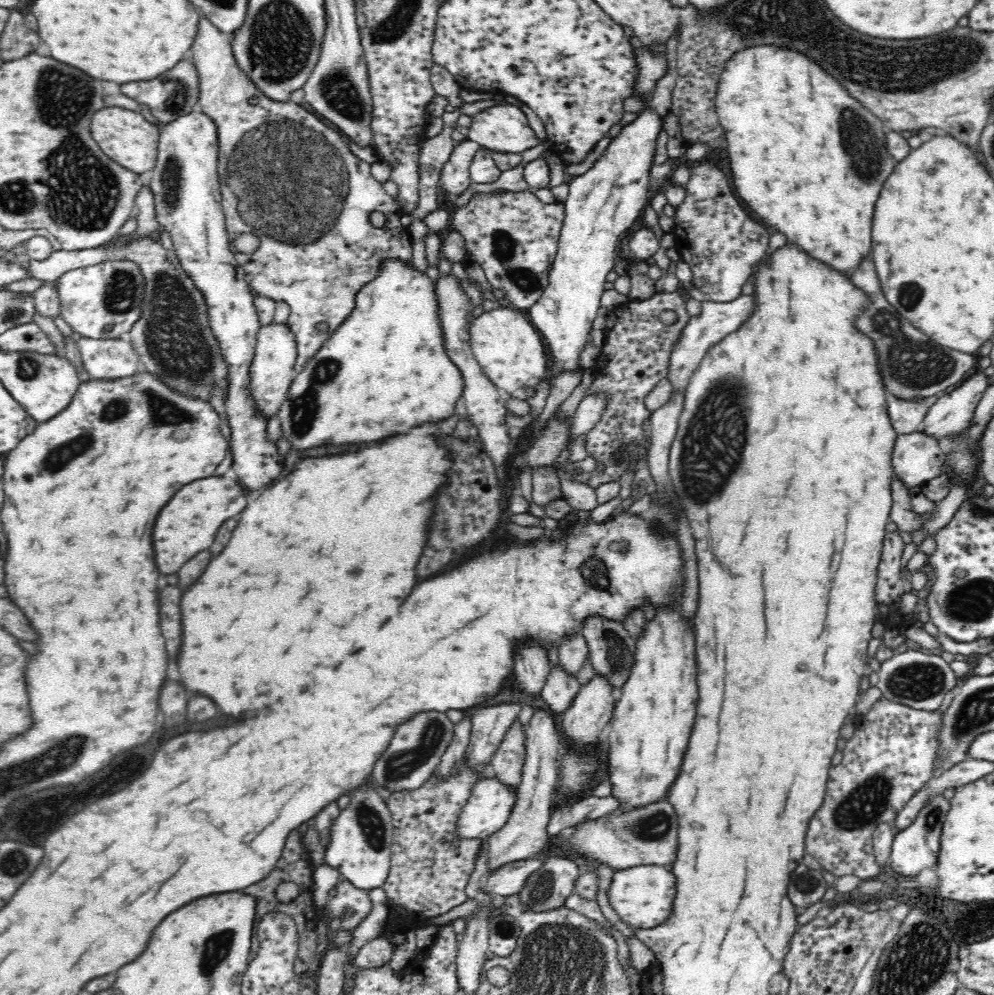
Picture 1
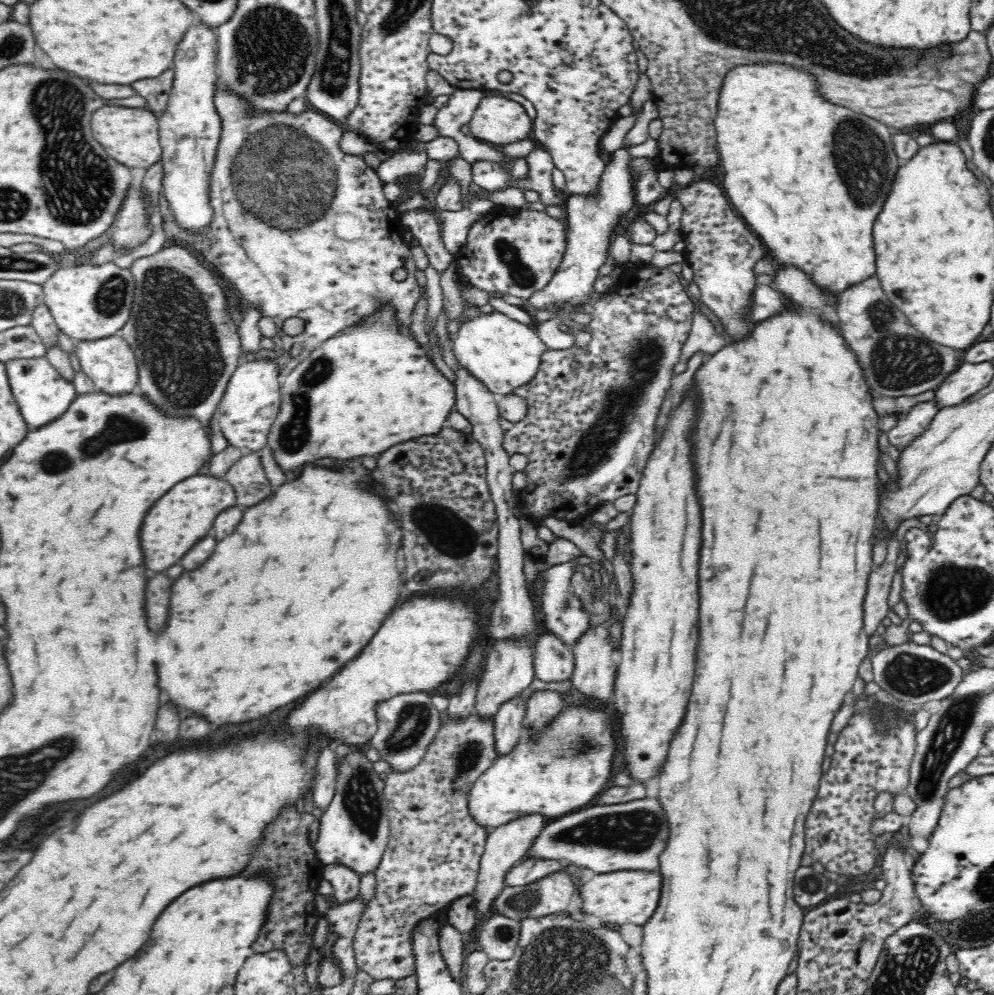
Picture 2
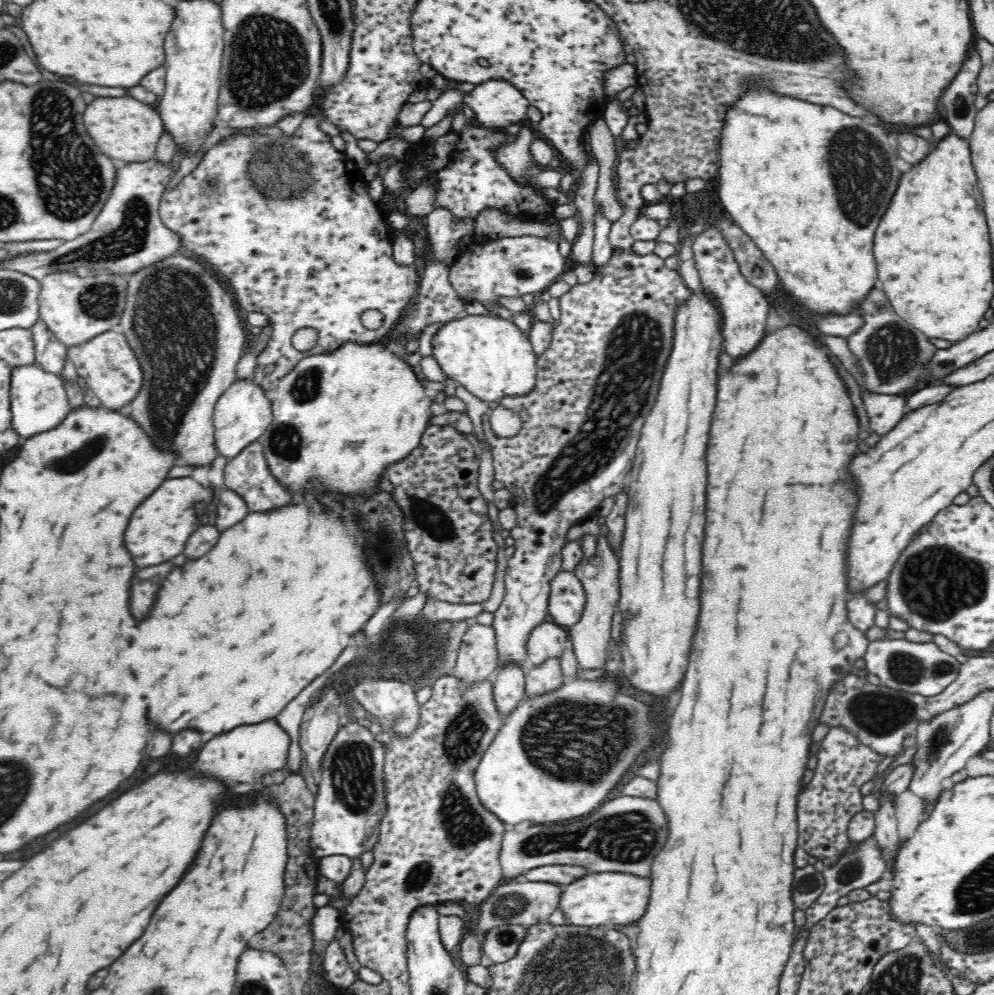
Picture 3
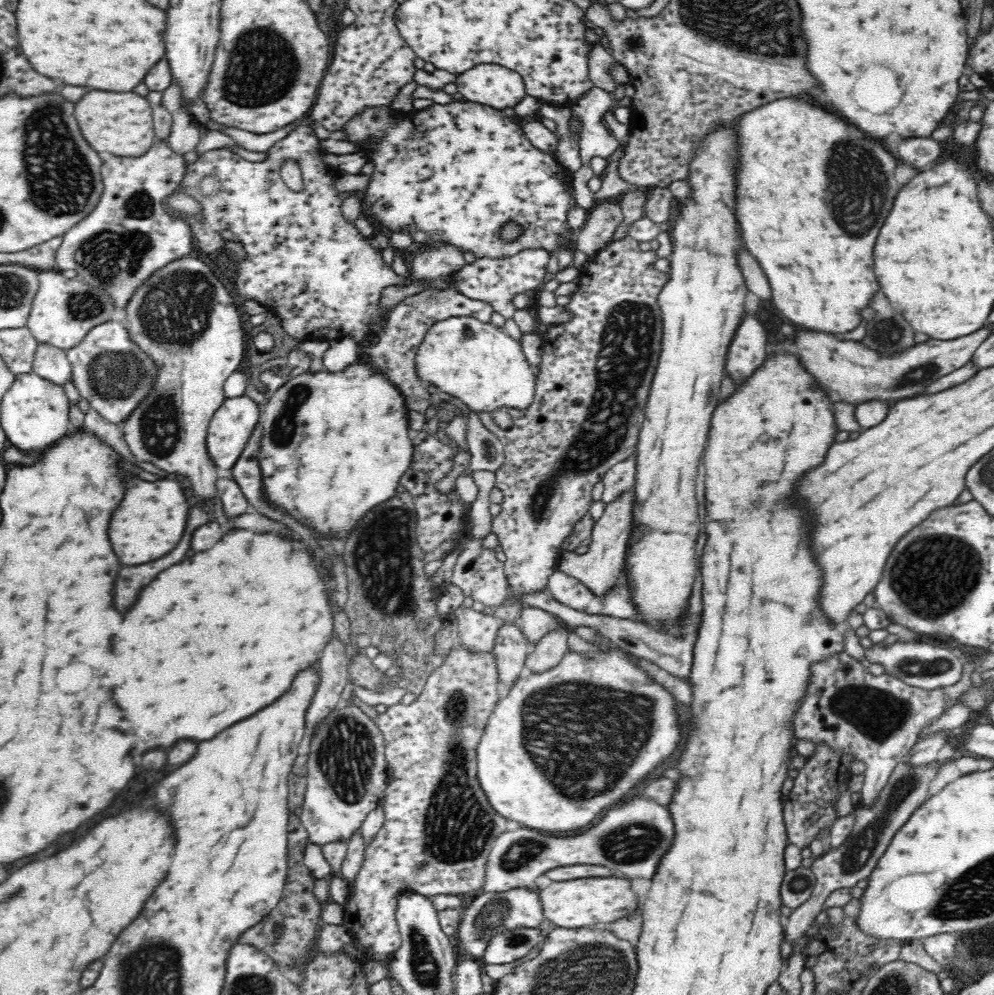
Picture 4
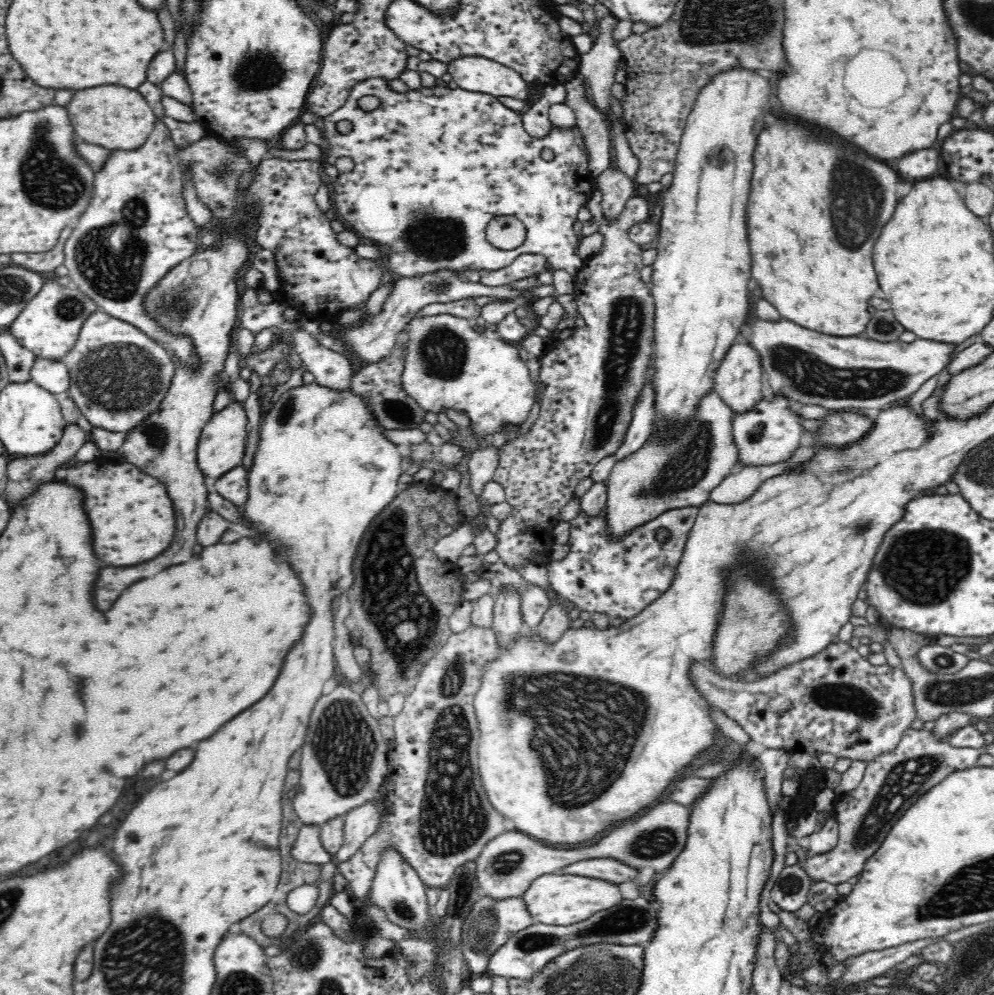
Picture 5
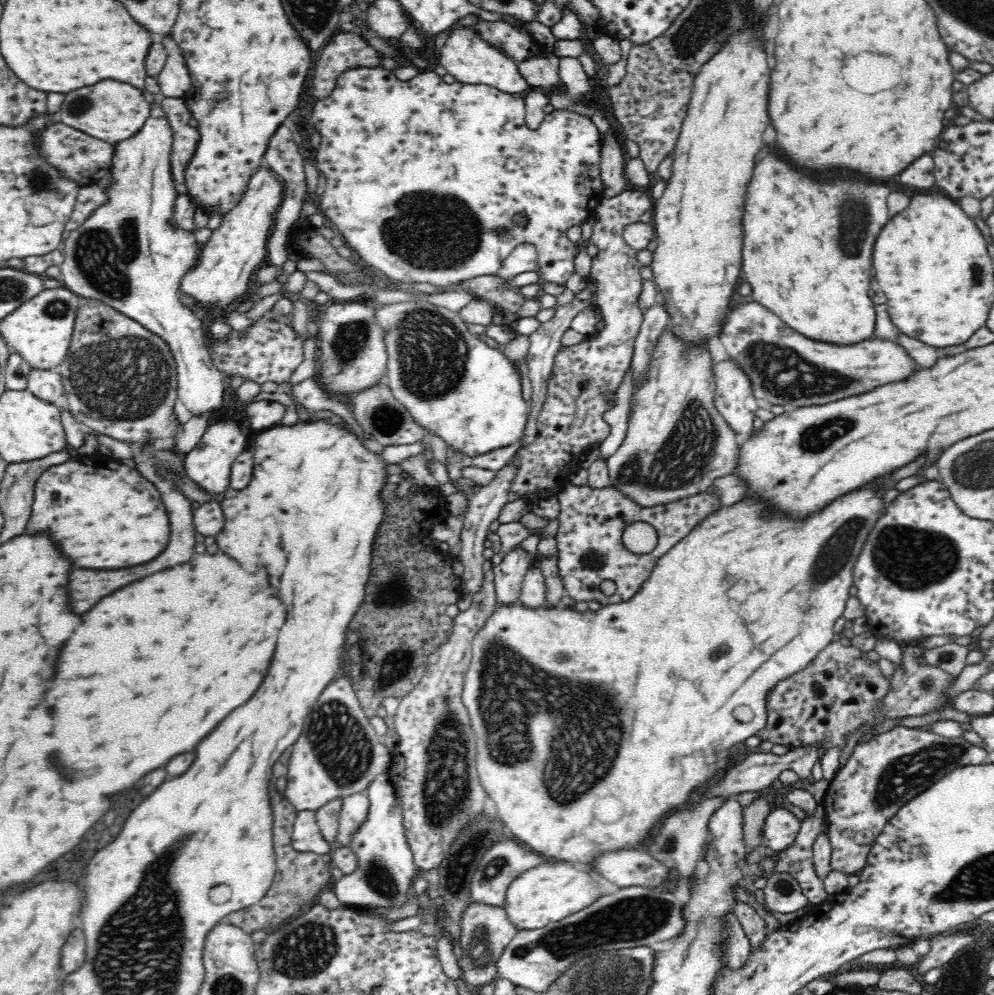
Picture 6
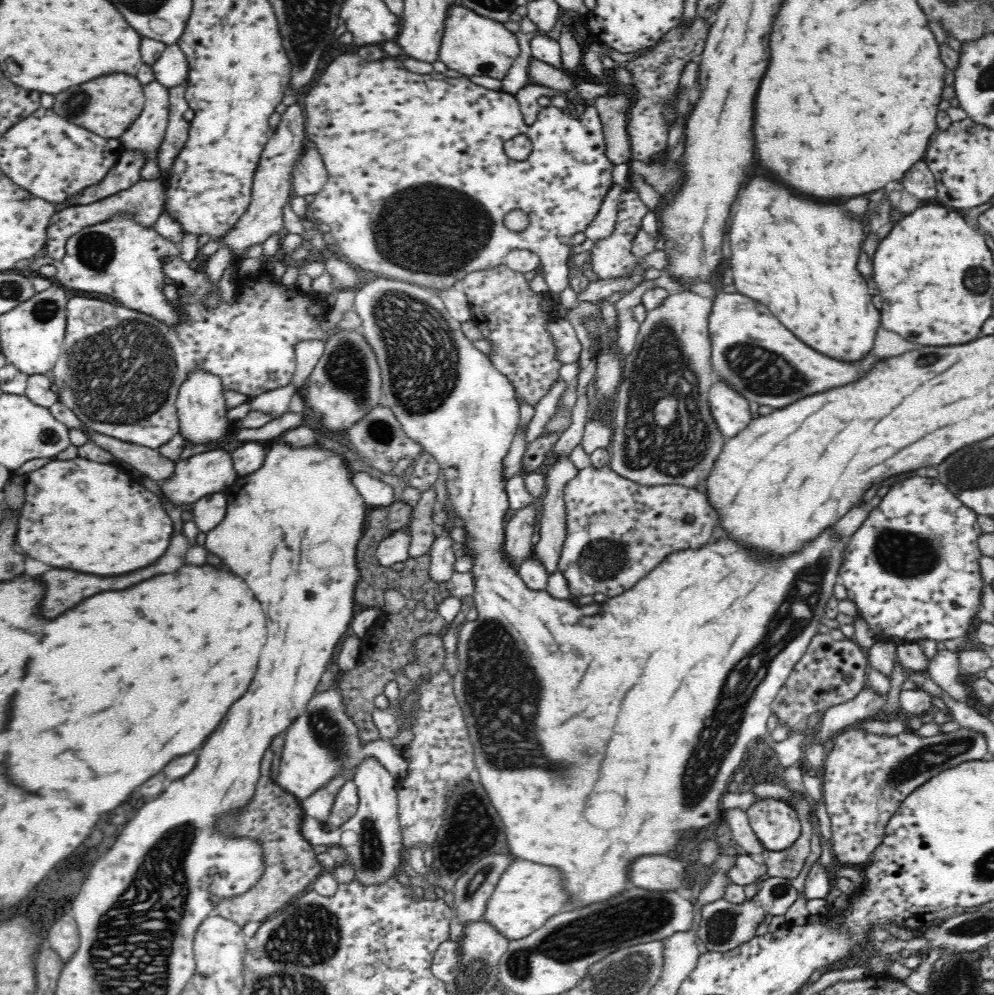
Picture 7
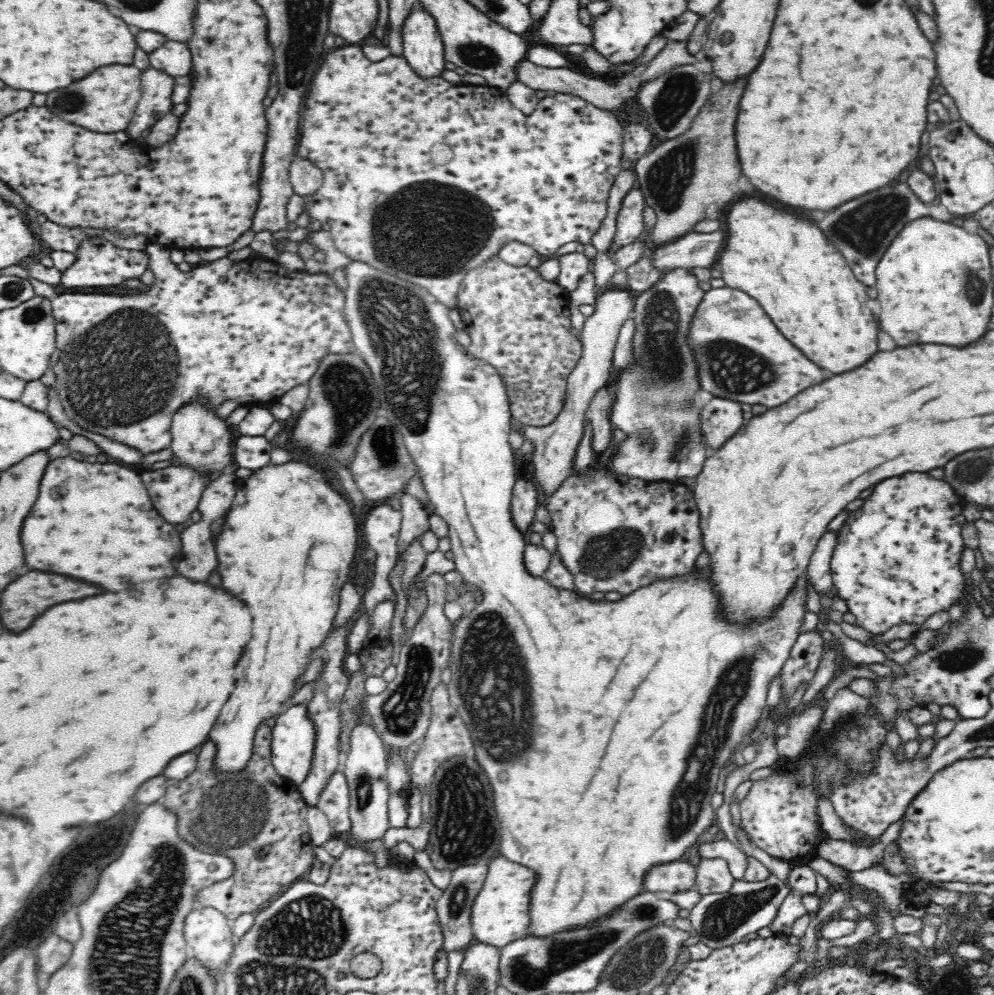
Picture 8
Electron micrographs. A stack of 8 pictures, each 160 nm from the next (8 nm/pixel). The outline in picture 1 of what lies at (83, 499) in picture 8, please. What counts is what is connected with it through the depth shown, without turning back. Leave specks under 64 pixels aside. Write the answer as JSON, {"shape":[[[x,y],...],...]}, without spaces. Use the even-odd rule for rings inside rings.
{"shape":[[[212,476],[184,486],[160,512],[154,526],[154,550],[162,574],[178,572],[198,552],[210,548],[218,528],[246,508],[246,496],[237,481]]]}

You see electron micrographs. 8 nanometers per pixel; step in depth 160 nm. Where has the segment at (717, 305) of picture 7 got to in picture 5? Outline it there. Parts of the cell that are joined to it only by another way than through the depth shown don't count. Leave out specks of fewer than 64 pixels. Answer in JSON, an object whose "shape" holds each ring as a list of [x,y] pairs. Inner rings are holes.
{"shape":[[[754,318],[749,326],[745,326],[741,337],[748,340],[760,353],[761,366],[768,376],[768,384],[775,394],[782,394],[797,405],[815,404],[824,408],[864,408],[878,412],[896,402],[906,401],[914,394],[922,382],[930,380],[938,372],[942,372],[948,362],[955,356],[957,345],[946,342],[877,342],[861,336],[839,337],[838,335],[818,334],[814,330],[806,330],[788,320],[766,321]]]}

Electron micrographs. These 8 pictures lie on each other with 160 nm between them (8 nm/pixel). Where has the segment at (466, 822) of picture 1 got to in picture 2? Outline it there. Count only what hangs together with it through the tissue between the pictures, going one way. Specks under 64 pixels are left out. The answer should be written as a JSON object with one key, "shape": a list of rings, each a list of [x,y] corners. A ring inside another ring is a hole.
{"shape":[[[577,701],[565,709],[551,722],[548,730],[540,736],[540,742],[530,741],[530,732],[525,730],[524,736],[519,740],[513,753],[497,756],[490,768],[480,775],[470,788],[468,798],[468,811],[475,824],[489,830],[506,825],[512,820],[516,821],[523,813],[539,812],[547,817],[556,817],[580,806],[590,804],[596,800],[598,794],[608,787],[612,760],[616,754],[616,740],[618,736],[612,734],[610,706],[602,710],[590,708],[590,705],[579,706]]]}

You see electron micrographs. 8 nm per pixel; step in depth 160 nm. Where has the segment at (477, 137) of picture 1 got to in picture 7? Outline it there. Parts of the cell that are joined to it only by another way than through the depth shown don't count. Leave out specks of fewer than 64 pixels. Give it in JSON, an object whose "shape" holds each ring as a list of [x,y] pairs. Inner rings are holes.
{"shape":[[[460,3],[449,8],[438,52],[438,58],[449,70],[459,72],[466,78],[487,76],[502,81],[513,66],[514,60],[520,55],[516,36],[501,22],[484,18]]]}

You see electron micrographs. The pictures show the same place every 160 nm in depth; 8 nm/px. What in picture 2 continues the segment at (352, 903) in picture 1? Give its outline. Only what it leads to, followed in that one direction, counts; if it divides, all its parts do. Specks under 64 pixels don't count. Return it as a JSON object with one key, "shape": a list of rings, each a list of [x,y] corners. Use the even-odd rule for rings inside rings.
{"shape":[[[328,865],[323,868],[323,878],[332,884],[334,898],[343,905],[360,896],[360,875],[344,865]]]}

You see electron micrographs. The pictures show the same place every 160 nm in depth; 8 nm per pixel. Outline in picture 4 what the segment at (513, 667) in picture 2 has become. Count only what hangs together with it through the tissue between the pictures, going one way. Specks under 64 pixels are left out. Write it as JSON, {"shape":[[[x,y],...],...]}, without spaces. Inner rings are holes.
{"shape":[[[628,234],[593,254],[582,266],[578,290],[565,306],[570,320],[562,326],[550,325],[540,334],[542,358],[530,406],[524,410],[507,408],[514,426],[510,430],[497,430],[492,413],[479,413],[482,424],[504,446],[504,462],[495,470],[495,487],[504,493],[504,502],[502,511],[493,518],[491,528],[506,555],[503,564],[510,586],[508,600],[490,610],[501,624],[516,624],[528,608],[523,598],[548,587],[550,576],[557,571],[562,543],[570,536],[574,525],[589,513],[592,488],[603,482],[607,470],[635,454],[661,353],[663,320],[657,300],[662,287],[669,281],[669,272],[655,268],[655,262],[660,258],[656,251],[642,251],[638,243]]]}

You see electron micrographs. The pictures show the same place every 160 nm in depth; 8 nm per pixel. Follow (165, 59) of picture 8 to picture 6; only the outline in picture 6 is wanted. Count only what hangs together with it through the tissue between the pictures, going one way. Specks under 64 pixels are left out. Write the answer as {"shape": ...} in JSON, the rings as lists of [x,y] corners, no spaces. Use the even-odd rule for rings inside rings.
{"shape":[[[160,34],[156,41],[162,43],[167,52],[164,70],[158,74],[157,82],[160,91],[166,98],[182,100],[190,90],[192,80],[186,67],[181,48],[171,34]]]}

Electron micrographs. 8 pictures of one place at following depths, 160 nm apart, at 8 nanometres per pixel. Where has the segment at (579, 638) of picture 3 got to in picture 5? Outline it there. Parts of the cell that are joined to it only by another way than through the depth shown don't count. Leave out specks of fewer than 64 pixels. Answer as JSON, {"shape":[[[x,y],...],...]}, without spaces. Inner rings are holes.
{"shape":[[[714,392],[699,402],[695,419],[687,426],[679,439],[671,443],[658,443],[651,435],[645,445],[633,455],[617,462],[607,478],[606,533],[610,541],[623,539],[636,527],[640,528],[666,511],[682,507],[700,507],[708,502],[710,493],[728,475],[738,469],[738,449],[732,437],[733,410]]]}

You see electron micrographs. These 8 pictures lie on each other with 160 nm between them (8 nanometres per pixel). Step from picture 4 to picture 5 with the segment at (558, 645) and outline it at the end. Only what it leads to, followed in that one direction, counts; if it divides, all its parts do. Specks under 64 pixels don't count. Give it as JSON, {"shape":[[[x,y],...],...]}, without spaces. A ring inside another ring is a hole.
{"shape":[[[557,595],[557,600],[551,602],[550,610],[544,614],[544,620],[535,628],[534,634],[546,645],[558,642],[562,635],[568,630],[571,620],[568,611],[564,607],[562,598]]]}

